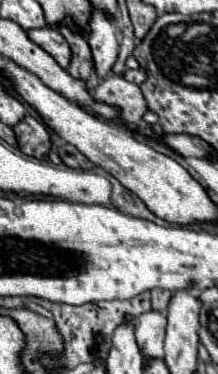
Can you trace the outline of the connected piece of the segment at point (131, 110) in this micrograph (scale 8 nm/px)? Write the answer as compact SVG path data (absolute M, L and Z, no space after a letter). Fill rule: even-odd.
M120 75L104 77L100 85L92 91L92 99L96 99L98 103L118 107L122 121L132 127L140 125L142 115L148 111L140 87L136 83L126 81Z

